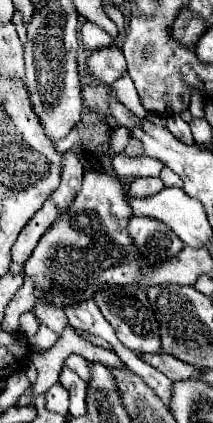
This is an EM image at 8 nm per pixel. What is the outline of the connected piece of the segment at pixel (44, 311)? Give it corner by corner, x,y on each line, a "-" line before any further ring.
38,300
34,308
36,308
35,315
58,335
61,335
65,327
68,326
68,319
64,311
55,305

